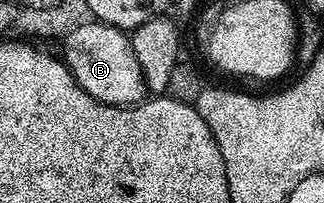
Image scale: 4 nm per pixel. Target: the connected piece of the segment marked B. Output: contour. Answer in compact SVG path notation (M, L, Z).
M92 21L73 29L65 36L62 43L61 58L63 62L73 73L77 85L81 85L81 89L92 95L97 101L107 103L110 107L134 107L148 98L149 92L143 80L141 65L137 65L137 57L133 53L131 40L124 28L111 27L108 23Z

